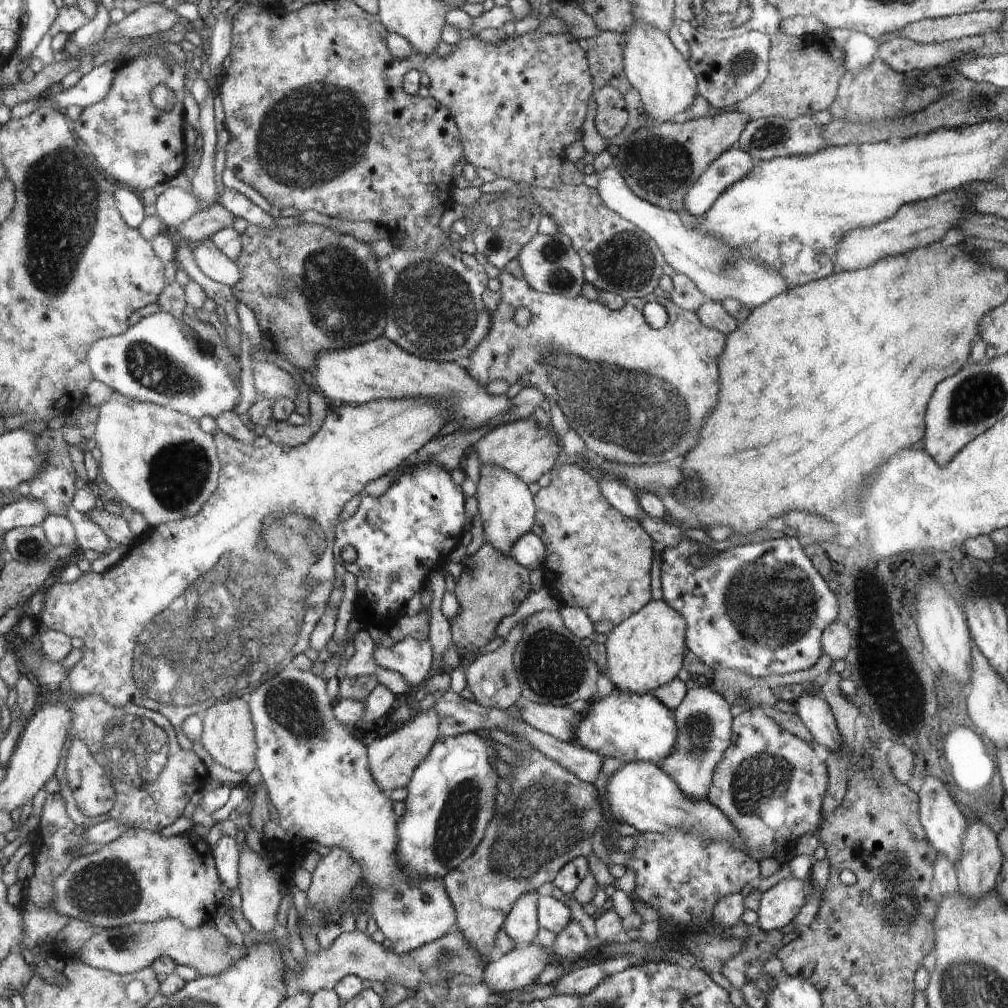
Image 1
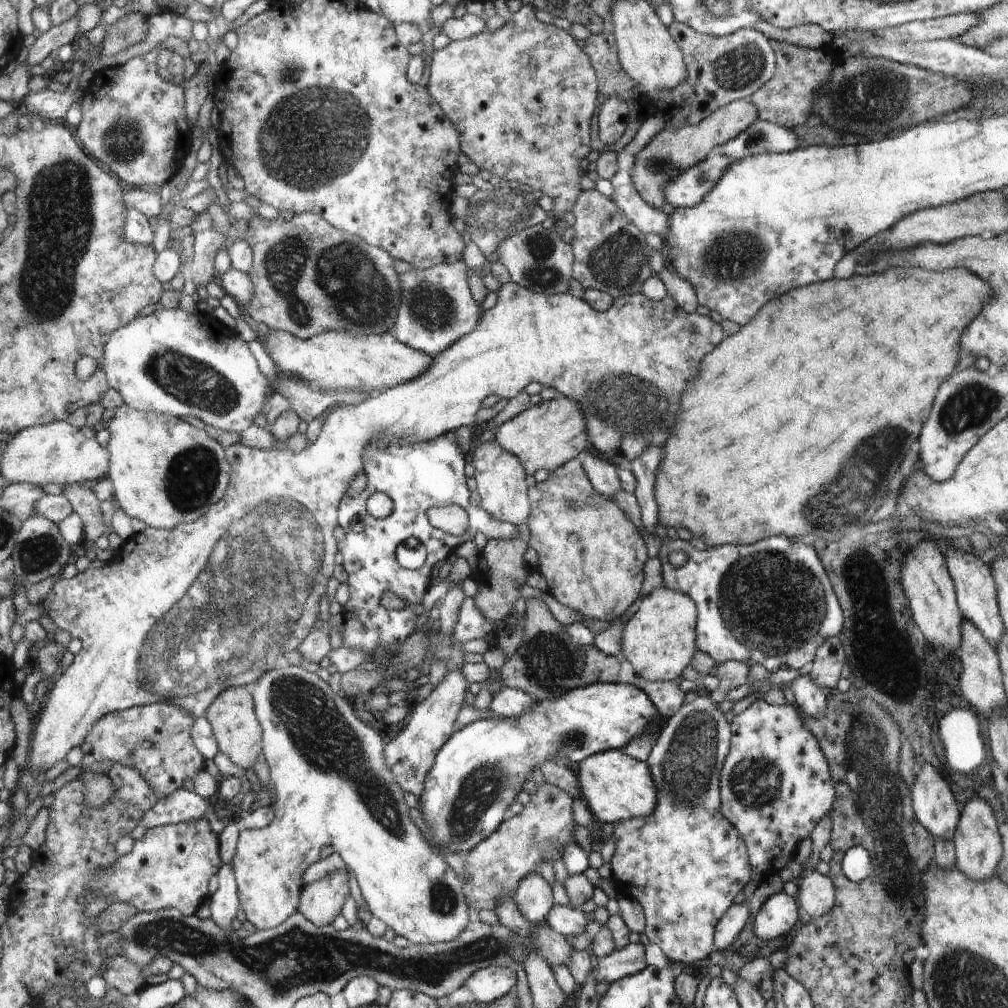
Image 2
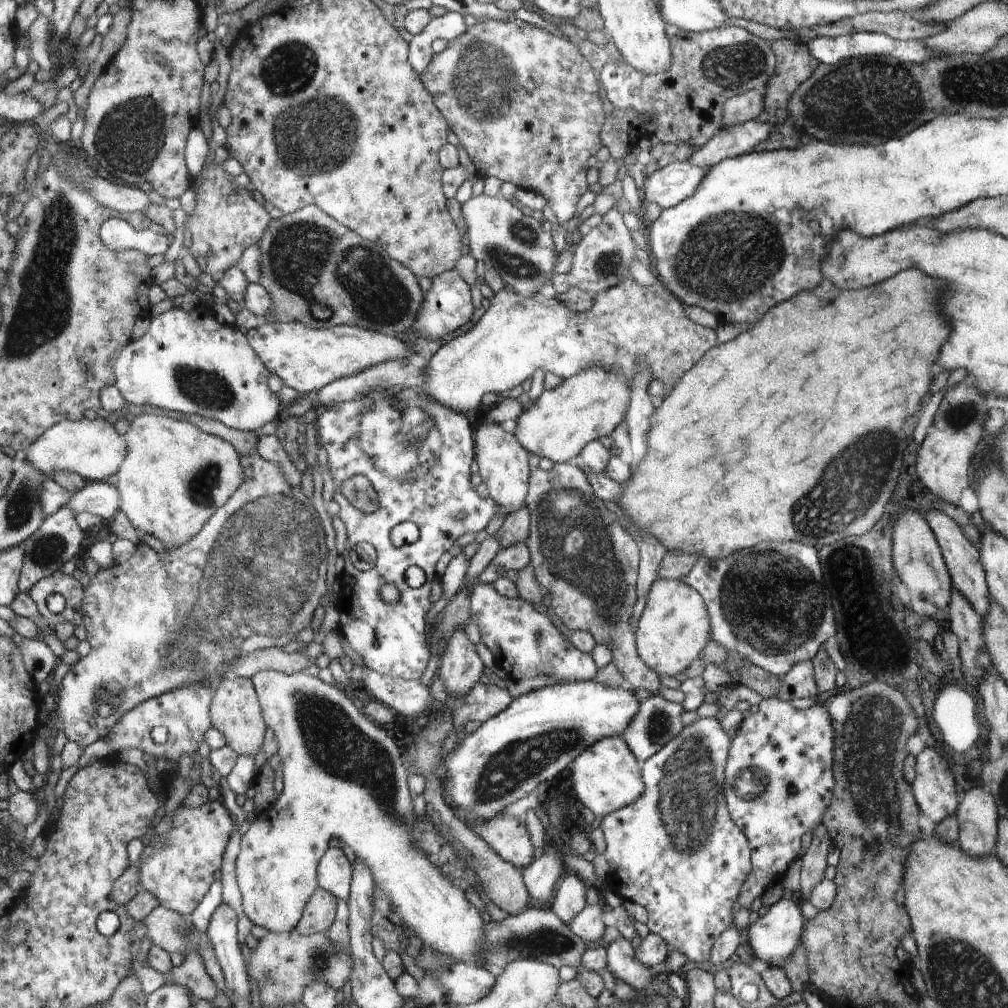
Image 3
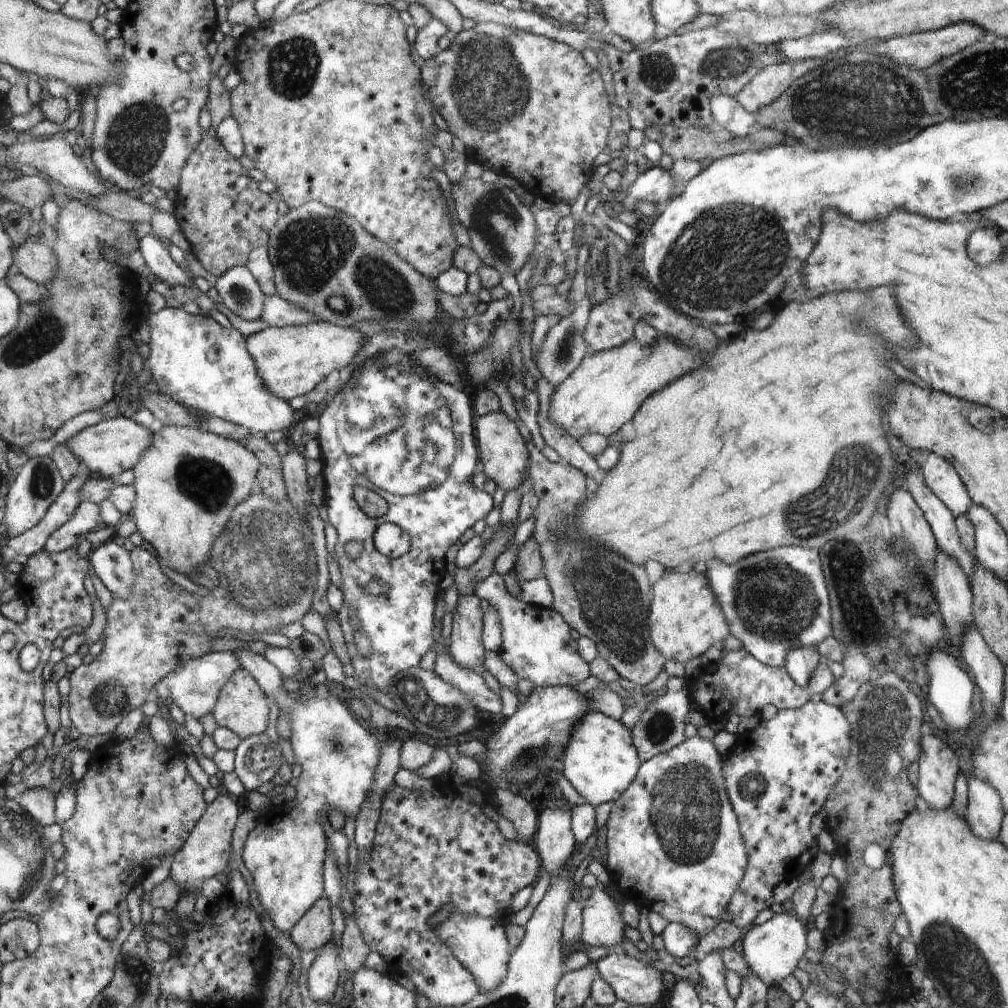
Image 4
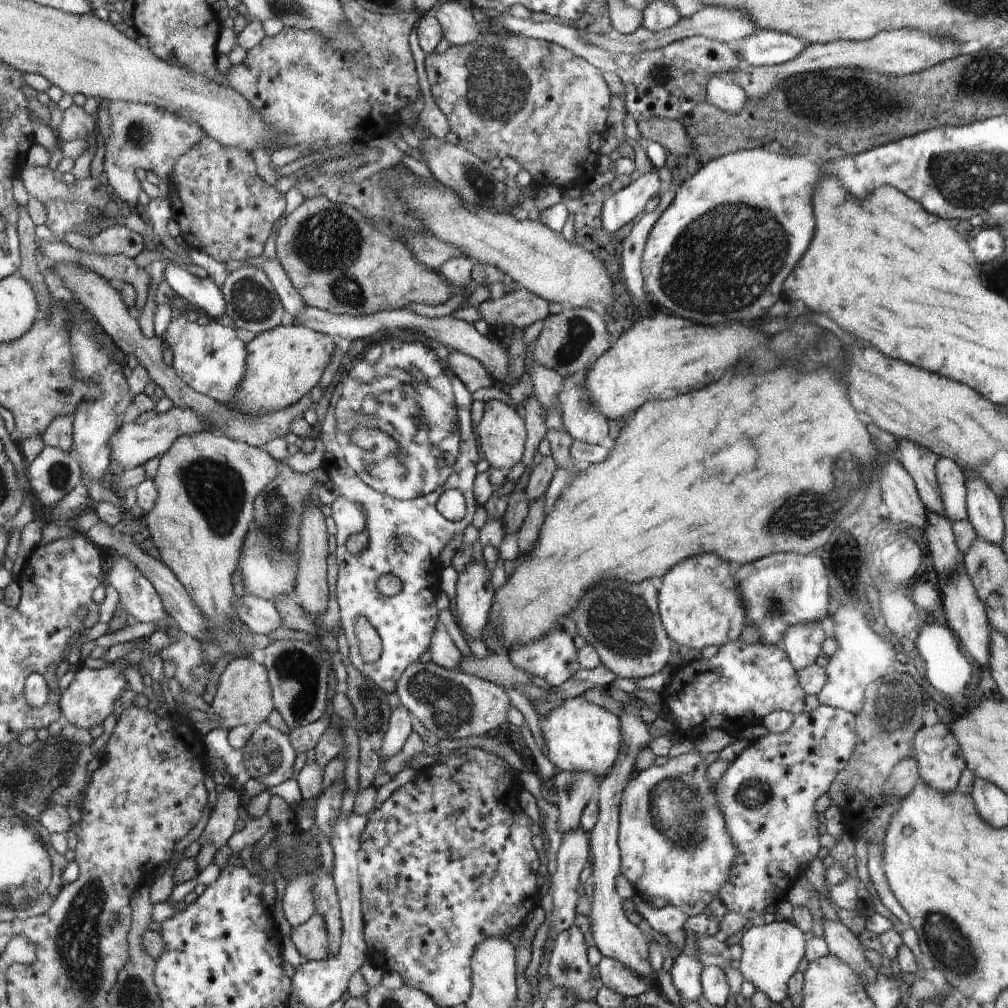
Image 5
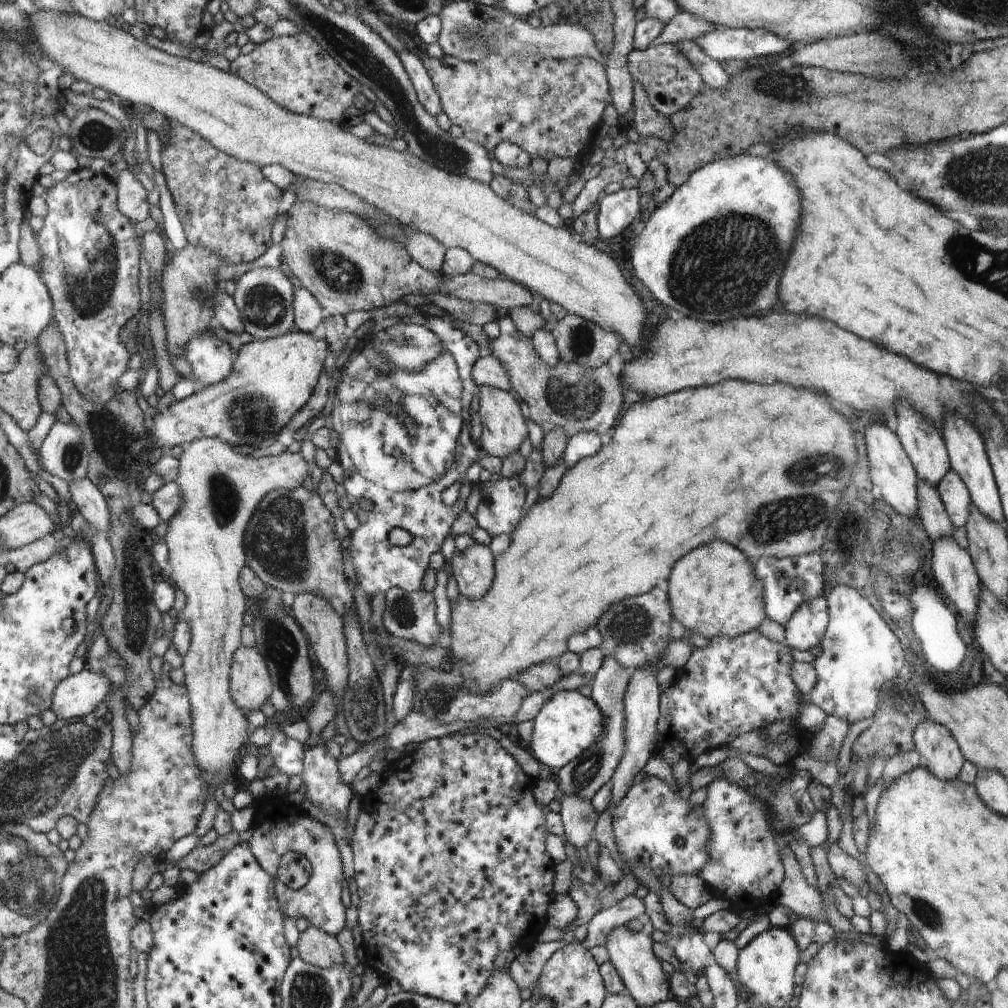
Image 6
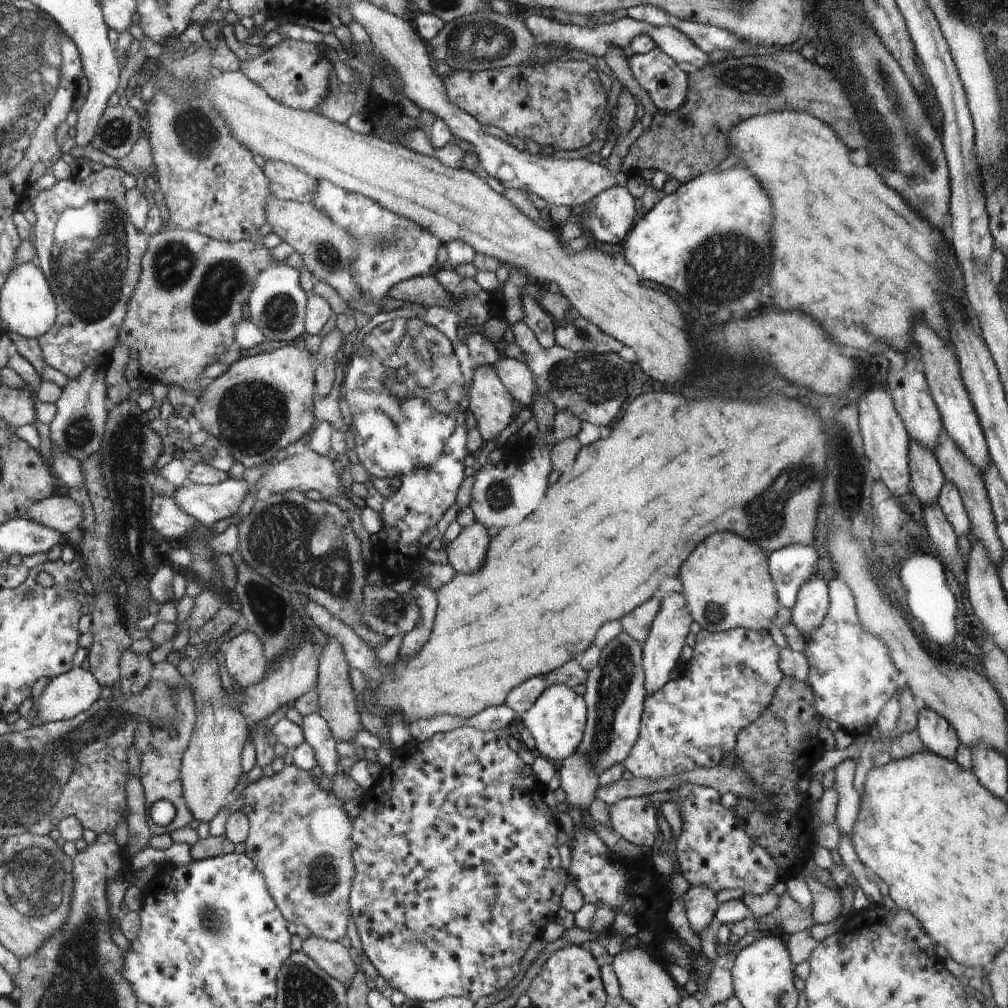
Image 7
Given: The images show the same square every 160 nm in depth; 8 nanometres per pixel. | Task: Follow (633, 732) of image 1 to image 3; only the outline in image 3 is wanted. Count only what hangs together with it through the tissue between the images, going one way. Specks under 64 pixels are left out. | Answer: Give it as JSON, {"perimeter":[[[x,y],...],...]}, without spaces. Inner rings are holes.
{"perimeter":[[[564,681],[532,690],[516,698],[503,713],[482,722],[476,731],[466,734],[464,740],[448,756],[444,756],[442,764],[447,772],[442,783],[443,799],[454,816],[466,826],[471,827],[474,822],[488,822],[502,814],[508,804],[529,795],[540,782],[552,780],[590,746],[600,742],[600,738],[621,736],[638,708],[640,700],[634,690],[604,686],[595,681]]]}

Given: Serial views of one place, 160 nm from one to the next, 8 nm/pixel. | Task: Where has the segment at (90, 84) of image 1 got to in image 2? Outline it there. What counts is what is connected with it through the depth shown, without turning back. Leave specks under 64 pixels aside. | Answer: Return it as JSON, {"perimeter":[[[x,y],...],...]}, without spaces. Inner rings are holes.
{"perimeter":[[[45,89],[41,92],[30,92],[21,102],[28,114],[48,118],[48,120],[65,119],[71,105],[82,98],[84,90],[78,89],[74,93],[60,93]]]}

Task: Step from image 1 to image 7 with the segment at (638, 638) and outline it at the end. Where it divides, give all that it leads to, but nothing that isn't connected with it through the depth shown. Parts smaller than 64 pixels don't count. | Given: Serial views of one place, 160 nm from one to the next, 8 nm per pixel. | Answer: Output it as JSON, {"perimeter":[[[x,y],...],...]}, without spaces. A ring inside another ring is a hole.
{"perimeter":[[[730,532],[712,534],[700,544],[700,550],[688,558],[688,566],[684,566],[684,574],[680,574],[683,584],[683,595],[687,598],[692,617],[701,628],[712,633],[739,629],[740,627],[753,631],[766,631],[773,624],[774,616],[778,614],[780,601],[775,589],[775,582],[768,574],[766,554],[762,547]]]}

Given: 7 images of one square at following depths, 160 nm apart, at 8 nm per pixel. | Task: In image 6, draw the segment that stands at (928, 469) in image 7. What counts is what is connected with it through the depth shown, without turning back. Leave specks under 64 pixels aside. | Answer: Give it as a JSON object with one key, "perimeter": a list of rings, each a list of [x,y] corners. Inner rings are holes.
{"perimeter":[[[917,479],[917,512],[922,520],[922,527],[934,542],[954,531],[950,517],[944,510],[937,485],[924,479]]]}

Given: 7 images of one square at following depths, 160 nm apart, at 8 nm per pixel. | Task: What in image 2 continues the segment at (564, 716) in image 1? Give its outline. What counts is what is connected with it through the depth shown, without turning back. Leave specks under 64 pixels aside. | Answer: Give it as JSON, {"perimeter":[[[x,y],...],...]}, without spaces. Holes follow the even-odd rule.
{"perimeter":[[[506,686],[492,694],[491,699],[488,710],[496,717],[518,717],[534,704],[527,693]]]}

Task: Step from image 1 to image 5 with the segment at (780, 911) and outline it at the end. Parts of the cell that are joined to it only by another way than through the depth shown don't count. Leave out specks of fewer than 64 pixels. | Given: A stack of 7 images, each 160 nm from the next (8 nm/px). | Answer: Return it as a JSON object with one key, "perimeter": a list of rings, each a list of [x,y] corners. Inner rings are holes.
{"perimeter":[[[778,917],[771,924],[746,930],[739,944],[742,948],[739,972],[744,980],[751,982],[773,1002],[782,1002],[788,996],[788,986],[798,970],[798,964],[804,958],[804,932],[790,924],[790,920]]]}

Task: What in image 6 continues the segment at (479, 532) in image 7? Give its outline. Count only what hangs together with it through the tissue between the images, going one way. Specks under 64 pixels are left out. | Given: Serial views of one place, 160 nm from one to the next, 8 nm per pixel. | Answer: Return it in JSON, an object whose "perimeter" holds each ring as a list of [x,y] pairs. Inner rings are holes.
{"perimeter":[[[475,541],[463,551],[454,551],[447,566],[456,577],[460,595],[477,599],[490,590],[496,566],[489,546]]]}

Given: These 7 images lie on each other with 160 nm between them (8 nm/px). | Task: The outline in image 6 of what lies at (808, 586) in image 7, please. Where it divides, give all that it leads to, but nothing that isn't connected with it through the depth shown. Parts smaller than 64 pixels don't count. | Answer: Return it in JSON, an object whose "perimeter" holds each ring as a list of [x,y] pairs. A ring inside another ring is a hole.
{"perimeter":[[[819,594],[811,601],[805,602],[796,609],[794,616],[785,624],[785,639],[783,643],[787,647],[794,647],[798,650],[809,650],[816,644],[820,644],[829,621],[829,604],[826,595]]]}

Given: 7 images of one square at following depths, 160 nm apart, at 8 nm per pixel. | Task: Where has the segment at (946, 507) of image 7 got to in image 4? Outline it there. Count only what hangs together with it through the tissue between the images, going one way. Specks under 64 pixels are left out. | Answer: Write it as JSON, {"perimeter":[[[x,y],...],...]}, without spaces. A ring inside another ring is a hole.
{"perimeter":[[[924,453],[924,455],[921,471],[927,486],[944,502],[944,505],[955,518],[967,515],[973,503],[966,486],[958,477],[952,464],[943,457],[935,456],[933,453]]]}

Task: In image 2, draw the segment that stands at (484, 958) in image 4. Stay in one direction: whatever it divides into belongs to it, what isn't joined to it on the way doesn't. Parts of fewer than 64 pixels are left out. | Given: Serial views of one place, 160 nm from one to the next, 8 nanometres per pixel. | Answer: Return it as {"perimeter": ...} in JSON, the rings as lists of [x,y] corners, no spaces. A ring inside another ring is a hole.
{"perimeter":[[[291,665],[289,668],[281,670],[268,670],[259,681],[254,682],[250,688],[251,695],[254,698],[255,711],[258,714],[259,723],[263,726],[264,732],[264,756],[270,767],[271,781],[276,789],[276,802],[274,802],[273,818],[266,828],[246,829],[239,833],[238,843],[235,849],[232,869],[235,871],[235,880],[239,888],[240,907],[246,913],[246,920],[251,922],[255,928],[260,930],[272,930],[276,926],[283,925],[292,914],[298,910],[298,896],[302,891],[302,874],[304,874],[304,846],[306,846],[306,858],[310,864],[310,856],[314,852],[320,852],[320,846],[330,846],[334,852],[338,853],[342,858],[346,867],[350,872],[356,874],[356,885],[360,890],[366,906],[370,908],[370,914],[379,918],[386,923],[388,928],[396,932],[397,936],[407,938],[411,944],[433,944],[449,942],[454,940],[458,934],[464,934],[464,930],[470,922],[470,912],[468,912],[468,904],[466,904],[466,896],[462,894],[464,882],[460,882],[456,878],[456,874],[450,870],[449,864],[442,860],[442,856],[438,856],[432,846],[428,844],[428,840],[420,834],[420,830],[416,828],[416,824],[410,820],[408,814],[408,806],[404,804],[402,798],[403,788],[397,783],[393,771],[387,765],[385,759],[384,740],[380,738],[380,734],[376,736],[376,730],[370,728],[368,724],[364,724],[362,720],[356,718],[352,706],[340,696],[336,694],[324,680],[320,680],[316,673],[308,672],[308,670]]]}

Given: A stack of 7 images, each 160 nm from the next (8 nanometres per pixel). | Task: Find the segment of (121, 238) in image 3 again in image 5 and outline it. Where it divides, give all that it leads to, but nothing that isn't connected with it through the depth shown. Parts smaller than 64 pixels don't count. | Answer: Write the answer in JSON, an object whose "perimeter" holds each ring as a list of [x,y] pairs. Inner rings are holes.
{"perimeter":[[[165,261],[164,280],[174,292],[180,295],[184,302],[194,304],[194,308],[204,310],[210,317],[221,317],[225,314],[226,304],[220,288],[210,277],[204,279],[194,275],[181,263]]]}

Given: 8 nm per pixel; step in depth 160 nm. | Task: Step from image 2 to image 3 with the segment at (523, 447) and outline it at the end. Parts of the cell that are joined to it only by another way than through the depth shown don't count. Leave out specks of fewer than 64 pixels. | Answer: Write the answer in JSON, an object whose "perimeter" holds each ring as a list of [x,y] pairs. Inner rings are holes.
{"perimeter":[[[600,366],[588,368],[572,378],[566,378],[554,390],[545,390],[540,394],[537,402],[522,412],[516,420],[514,438],[518,440],[524,450],[532,452],[536,457],[548,458],[554,464],[574,461],[583,450],[592,442],[602,436],[609,436],[621,423],[626,408],[631,403],[631,388],[622,374],[616,374],[612,370],[604,370]]]}

